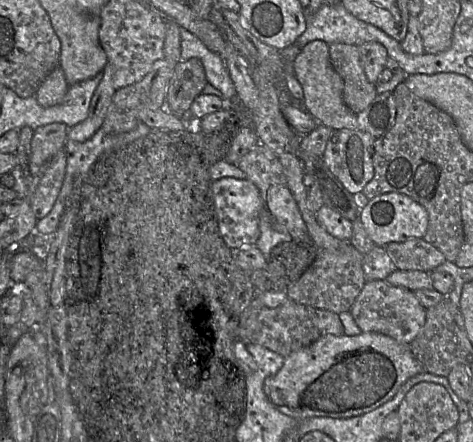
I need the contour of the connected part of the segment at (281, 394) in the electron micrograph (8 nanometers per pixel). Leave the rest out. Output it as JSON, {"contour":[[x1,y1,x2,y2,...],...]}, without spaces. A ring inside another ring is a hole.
{"contour":[[364,332,357,336,327,335,286,357,277,374,265,380,264,392,277,409,298,421,312,417,350,418,388,402,405,382,424,371,414,357,410,344,403,344,389,336]]}

